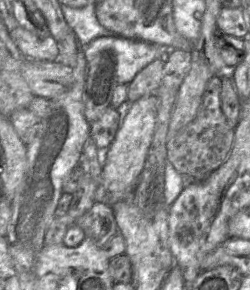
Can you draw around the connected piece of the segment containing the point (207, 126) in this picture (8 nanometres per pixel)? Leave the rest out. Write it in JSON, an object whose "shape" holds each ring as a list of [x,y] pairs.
{"shape":[[[213,76],[206,84],[201,105],[195,118],[167,142],[167,159],[186,182],[206,179],[228,158],[233,142],[234,130],[229,127],[220,107],[221,77]]]}

